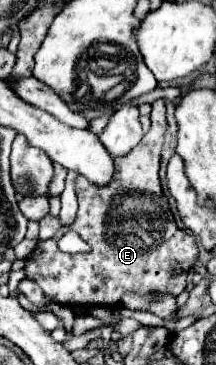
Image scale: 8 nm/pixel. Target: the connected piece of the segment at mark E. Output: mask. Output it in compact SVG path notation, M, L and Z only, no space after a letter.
M156 99L152 103L152 127L132 153L114 159L116 175L112 185L96 187L88 179L76 179L78 197L78 217L66 227L76 231L88 245L88 253L68 255L58 249L58 239L52 237L38 241L36 249L26 261L28 279L36 281L44 295L62 305L122 305L124 293L152 293L168 291L178 295L182 285L172 279L172 263L178 263L184 273L188 273L198 259L198 245L194 237L176 227L174 217L168 207L168 199L160 187L160 149L164 143L164 133L168 129L166 103Z

